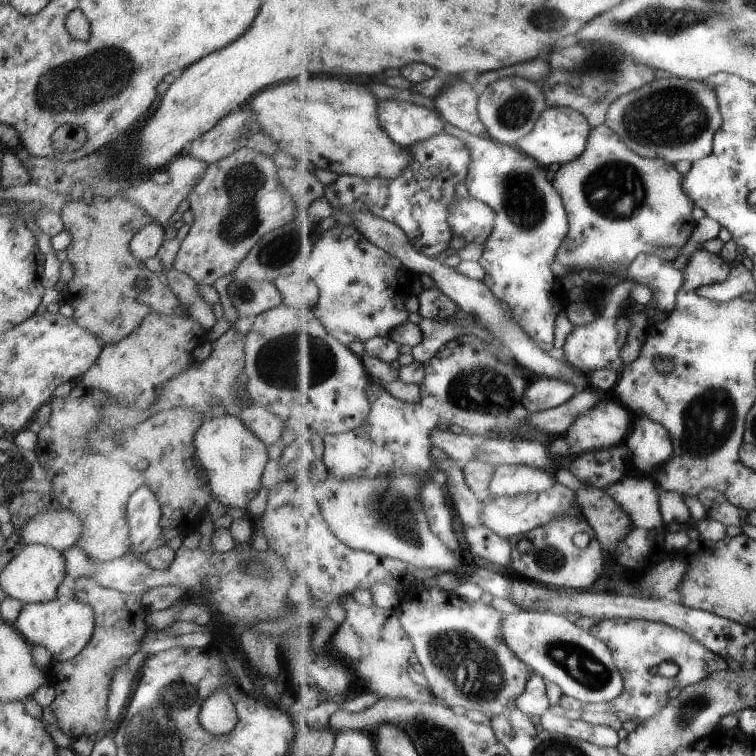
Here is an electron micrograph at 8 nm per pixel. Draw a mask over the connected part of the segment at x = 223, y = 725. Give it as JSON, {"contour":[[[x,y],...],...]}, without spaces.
{"contour":[[[218,688],[212,696],[203,701],[199,714],[202,728],[212,735],[232,732],[235,723],[235,708],[226,688]]]}

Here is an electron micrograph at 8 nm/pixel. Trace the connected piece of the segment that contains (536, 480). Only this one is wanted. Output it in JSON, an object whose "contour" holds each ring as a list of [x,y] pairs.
{"contour":[[[504,464],[498,467],[489,494],[514,496],[528,492],[544,492],[556,486],[557,475],[554,471],[534,468],[528,464]]]}

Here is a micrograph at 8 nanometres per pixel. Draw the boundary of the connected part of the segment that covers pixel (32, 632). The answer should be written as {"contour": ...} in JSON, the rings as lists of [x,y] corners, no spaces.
{"contour":[[[74,597],[70,600],[56,598],[44,603],[25,603],[15,627],[30,644],[44,646],[54,662],[64,662],[74,658],[83,648],[94,632],[95,618],[92,606]]]}

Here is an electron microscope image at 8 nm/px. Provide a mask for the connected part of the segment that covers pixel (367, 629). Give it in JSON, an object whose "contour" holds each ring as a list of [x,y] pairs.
{"contour":[[[352,594],[341,598],[347,611],[346,620],[338,627],[326,628],[326,636],[334,634],[334,646],[346,656],[352,658],[354,668],[362,678],[366,678],[368,688],[366,692],[377,694],[382,699],[408,698],[418,702],[434,702],[434,694],[416,684],[410,676],[410,658],[416,653],[416,646],[412,636],[406,632],[399,609],[382,608],[378,605],[364,606],[356,602]]]}

